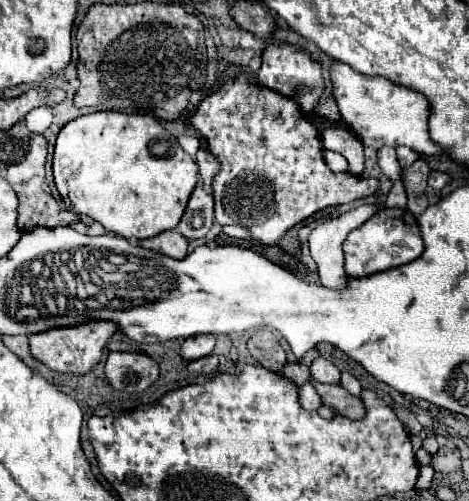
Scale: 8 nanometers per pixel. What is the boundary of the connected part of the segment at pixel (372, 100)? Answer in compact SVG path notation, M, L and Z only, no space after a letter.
M334 61L330 65L330 81L332 81L332 95L336 99L338 111L344 123L358 135L358 139L372 147L380 149L382 145L390 147L410 147L422 155L438 155L442 149L432 143L426 119L428 119L428 101L420 93L412 89L404 89L400 85L392 85L384 77L364 77L350 69L346 63Z

